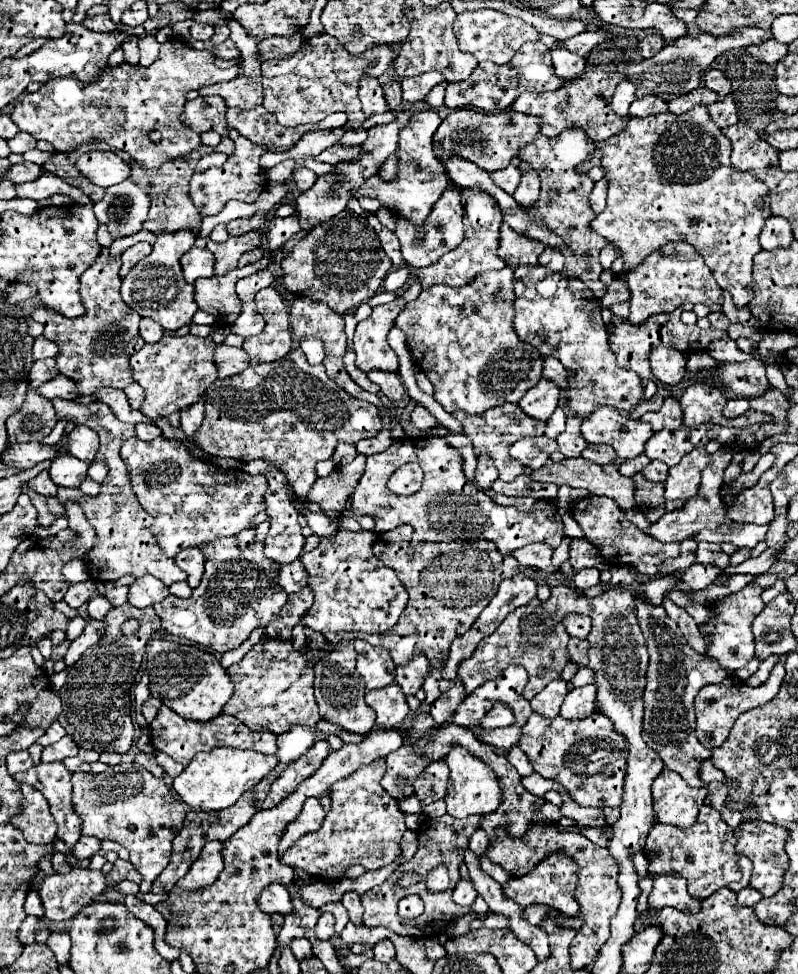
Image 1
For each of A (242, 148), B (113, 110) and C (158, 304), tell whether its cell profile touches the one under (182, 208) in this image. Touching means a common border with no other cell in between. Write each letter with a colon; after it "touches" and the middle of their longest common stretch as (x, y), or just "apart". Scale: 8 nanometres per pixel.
A: touches (191, 198)
B: touches (159, 168)
C: touches (178, 231)

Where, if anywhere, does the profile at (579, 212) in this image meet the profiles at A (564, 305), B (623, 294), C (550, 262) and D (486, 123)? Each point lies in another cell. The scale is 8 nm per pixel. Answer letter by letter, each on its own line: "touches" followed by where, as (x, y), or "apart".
A: touches (583, 283)
B: touches (604, 292)
C: touches (564, 259)
D: touches (527, 143)

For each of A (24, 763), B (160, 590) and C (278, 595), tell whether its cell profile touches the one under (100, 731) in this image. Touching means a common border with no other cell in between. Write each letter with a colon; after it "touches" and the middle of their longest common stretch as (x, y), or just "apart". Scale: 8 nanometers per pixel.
A: apart
B: touches (139, 607)
C: touches (158, 616)

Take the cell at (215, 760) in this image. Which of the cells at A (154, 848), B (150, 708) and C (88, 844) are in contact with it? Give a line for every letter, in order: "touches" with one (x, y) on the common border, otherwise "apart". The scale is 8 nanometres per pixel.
A: touches (180, 798)
B: apart
C: apart

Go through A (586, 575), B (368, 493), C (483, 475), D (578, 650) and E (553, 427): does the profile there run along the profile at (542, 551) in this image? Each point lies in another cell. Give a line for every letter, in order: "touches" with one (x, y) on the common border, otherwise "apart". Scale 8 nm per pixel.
A: apart
B: touches (532, 543)
C: apart
D: apart
E: apart

